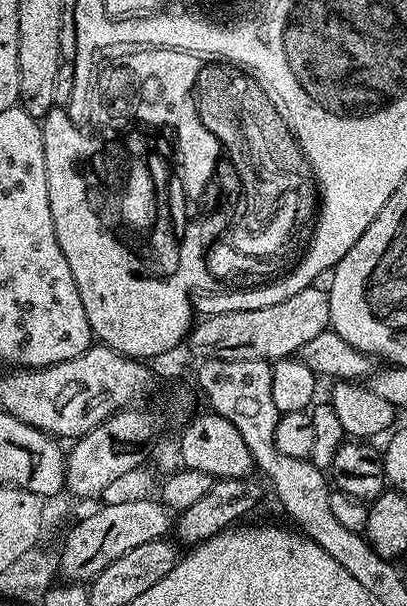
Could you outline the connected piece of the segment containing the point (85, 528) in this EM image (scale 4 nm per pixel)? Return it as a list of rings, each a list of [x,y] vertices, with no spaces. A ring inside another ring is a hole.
[[[146,497],[123,504],[105,503],[98,511],[91,512],[86,519],[79,520],[70,529],[65,544],[59,547],[60,574],[65,574],[69,581],[91,581],[96,575],[103,573],[107,565],[119,561],[123,553],[131,553],[131,549],[147,541],[164,539],[170,531],[171,512],[156,498]]]

